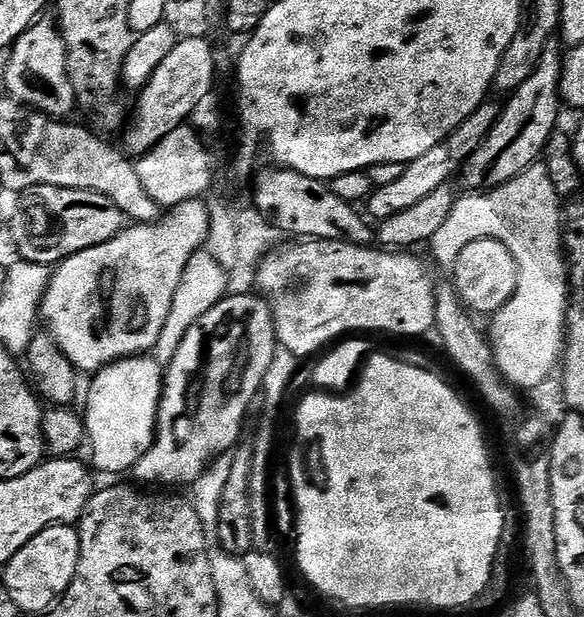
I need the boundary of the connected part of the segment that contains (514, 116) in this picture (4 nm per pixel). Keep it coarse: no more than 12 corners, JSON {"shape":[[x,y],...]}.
{"shape":[[546,46],[514,90],[463,190],[495,189],[535,164],[558,125],[563,50]]}

